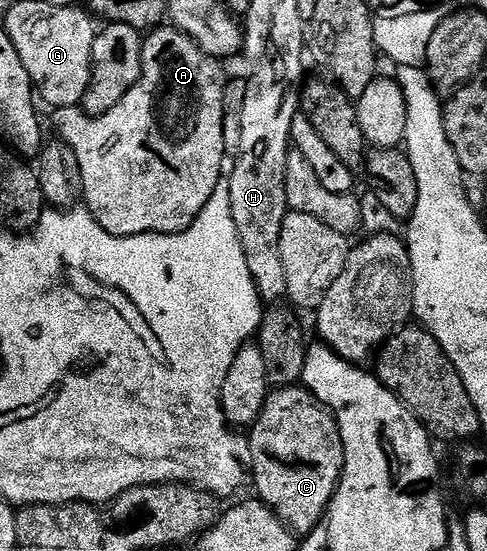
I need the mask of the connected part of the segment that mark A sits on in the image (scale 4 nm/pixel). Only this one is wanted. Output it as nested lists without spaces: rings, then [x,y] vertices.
[[[158,26],[144,37],[141,46],[141,77],[139,82],[111,110],[107,110],[98,116],[90,116],[84,107],[59,108],[52,113],[53,124],[57,127],[56,135],[62,144],[71,146],[75,150],[75,158],[79,158],[79,174],[83,174],[83,197],[84,207],[88,208],[89,213],[107,230],[112,236],[138,236],[154,232],[155,234],[175,234],[187,230],[195,222],[195,218],[207,206],[215,186],[223,179],[221,167],[227,164],[225,154],[225,143],[223,142],[223,122],[225,121],[225,72],[222,61],[215,59],[214,56],[207,55],[196,42],[187,34],[183,34],[179,29],[172,26]]]

